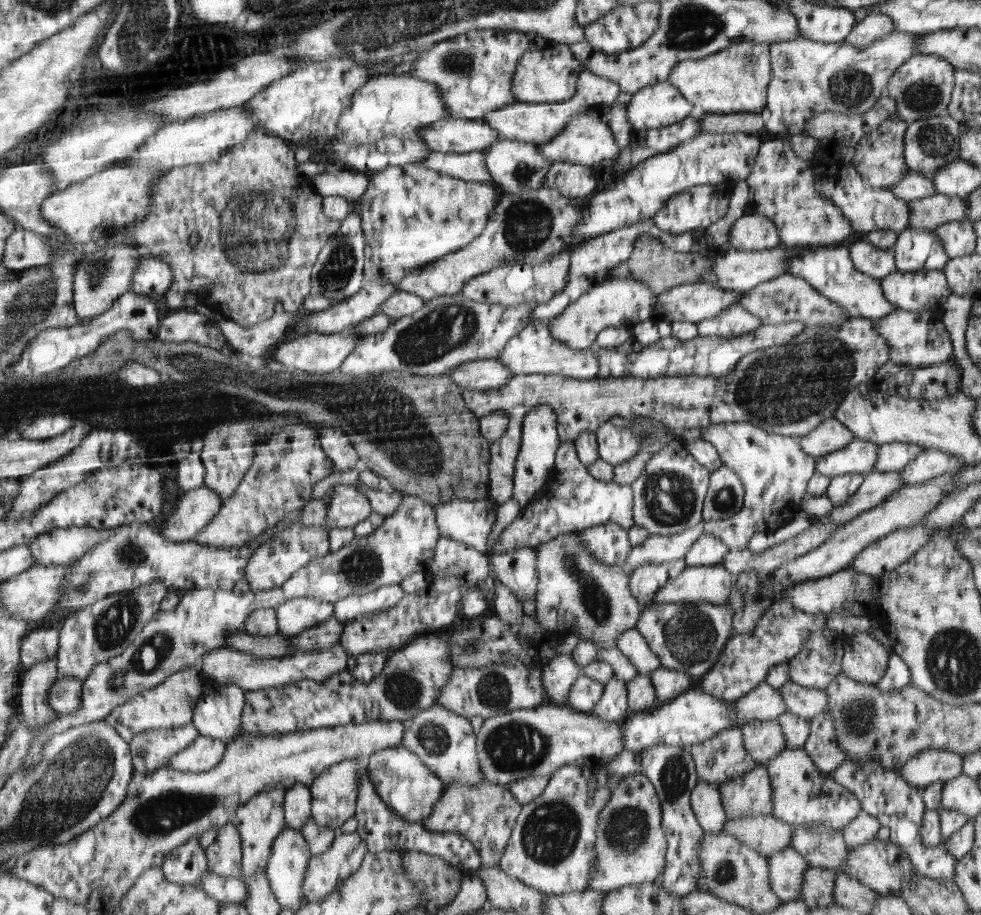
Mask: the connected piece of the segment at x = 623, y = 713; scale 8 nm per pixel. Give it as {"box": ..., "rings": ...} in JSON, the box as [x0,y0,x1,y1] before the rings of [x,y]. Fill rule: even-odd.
{"box":[589,677,628,724],"rings":[[[612,677],[604,685],[604,693],[600,700],[594,704],[594,709],[589,712],[603,722],[612,722],[614,724],[620,722],[624,717],[628,716],[628,689],[626,681]]]}

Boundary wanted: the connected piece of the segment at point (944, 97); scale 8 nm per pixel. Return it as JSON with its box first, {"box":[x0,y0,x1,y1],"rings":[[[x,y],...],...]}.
{"box":[886,54,954,124],"rings":[[[915,54],[894,71],[887,84],[886,94],[896,99],[898,117],[908,124],[920,119],[946,116],[954,89],[954,66],[942,58],[933,55]]]}

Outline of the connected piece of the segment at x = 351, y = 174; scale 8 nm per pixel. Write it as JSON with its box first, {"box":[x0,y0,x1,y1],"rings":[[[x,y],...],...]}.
{"box":[312,169,369,201],"rings":[[[345,169],[343,172],[324,171],[312,177],[316,191],[320,195],[342,196],[348,201],[358,201],[366,192],[369,177],[364,173]]]}

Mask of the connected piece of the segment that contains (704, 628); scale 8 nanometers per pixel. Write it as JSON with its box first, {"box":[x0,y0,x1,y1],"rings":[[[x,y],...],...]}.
{"box":[636,602,734,679],"rings":[[[652,602],[642,607],[642,616],[639,617],[636,629],[659,655],[662,666],[686,671],[693,679],[703,677],[714,663],[719,662],[726,641],[734,633],[733,618],[734,610],[727,603],[713,605],[706,602]]]}

